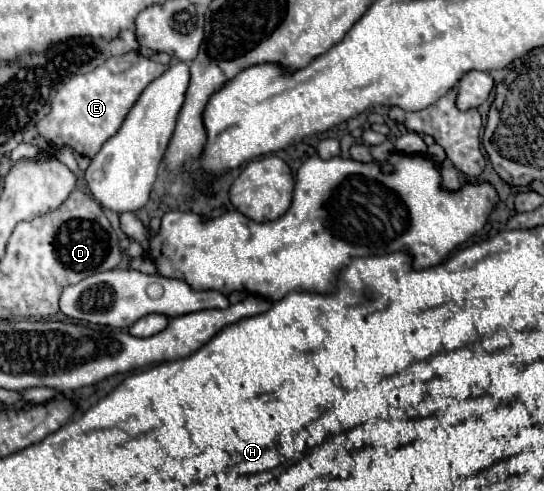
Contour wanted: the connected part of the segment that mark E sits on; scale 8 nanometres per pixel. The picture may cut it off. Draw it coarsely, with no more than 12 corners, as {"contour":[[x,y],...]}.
{"contour":[[137,51],[73,75],[37,123],[81,169],[165,65]]}

